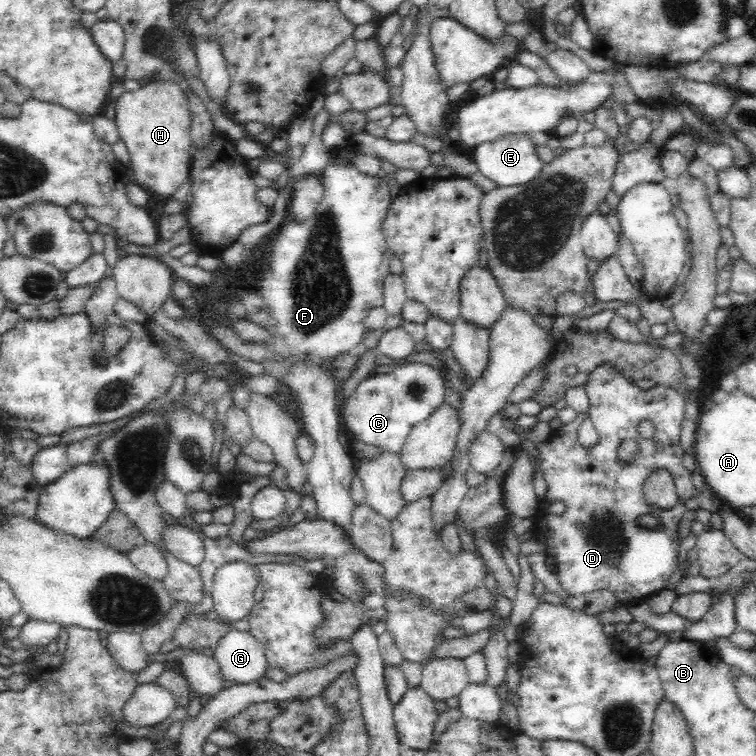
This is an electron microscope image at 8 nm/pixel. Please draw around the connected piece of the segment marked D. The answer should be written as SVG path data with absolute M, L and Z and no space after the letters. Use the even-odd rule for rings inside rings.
M600 364L593 370L590 379L584 384L588 396L587 409L576 415L576 418L567 425L562 424L552 430L550 437L537 446L540 469L546 480L546 494L534 516L534 535L547 540L545 554L553 567L557 581L570 596L591 594L596 590L608 589L614 592L620 604L645 600L649 595L666 589L674 570L678 566L678 549L680 540L677 538L678 522L687 511L685 502L693 497L694 483L691 481L691 472L683 466L685 450L680 443L680 430L684 422L686 400L680 392L657 384L649 390L643 390L635 382L622 376L612 364ZM590 418L596 427L598 440L594 446L586 448L578 441L577 430L582 420ZM642 420L651 420L658 430L648 442L648 452L638 452L633 458L638 458L630 468L624 470L625 458L620 451L620 444L631 438L638 441L641 437L636 432L636 427ZM666 469L672 477L676 487L677 505L671 509L648 503L644 497L644 484L652 472ZM562 500L565 510L562 514L552 514L550 503ZM640 514L652 514L662 521L659 529L642 528L636 522Z

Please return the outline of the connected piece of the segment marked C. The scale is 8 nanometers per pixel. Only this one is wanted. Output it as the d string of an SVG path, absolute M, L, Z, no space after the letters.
M410 362L402 366L395 366L390 374L373 373L370 377L362 380L358 388L352 392L352 396L340 399L340 411L342 427L348 428L355 439L377 446L384 453L399 455L403 452L403 446L406 444L407 436L410 431L421 420L438 408L440 404L445 403L444 380L438 370L418 362Z

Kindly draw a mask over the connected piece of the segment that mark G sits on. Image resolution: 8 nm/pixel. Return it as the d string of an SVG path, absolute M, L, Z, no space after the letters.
M230 629L220 638L213 655L231 684L254 682L267 670L264 645L250 631Z

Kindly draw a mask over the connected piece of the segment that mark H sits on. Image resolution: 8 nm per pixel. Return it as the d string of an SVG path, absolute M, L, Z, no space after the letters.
M148 82L144 86L132 86L124 91L114 103L114 120L119 137L124 141L129 154L129 164L137 182L146 188L150 195L171 198L180 185L189 178L191 168L191 113L189 101L182 89L171 82Z

